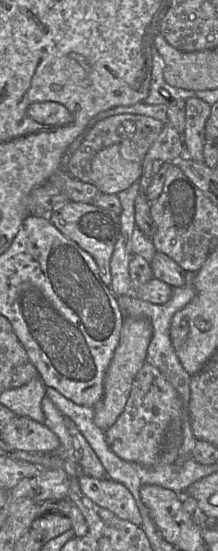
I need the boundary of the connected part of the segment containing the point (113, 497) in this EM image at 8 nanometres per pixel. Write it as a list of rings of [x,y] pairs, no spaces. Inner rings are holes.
[[[85,474],[79,476],[78,482],[82,493],[95,504],[122,520],[141,526],[142,516],[135,499],[122,483],[108,477],[95,479]]]

